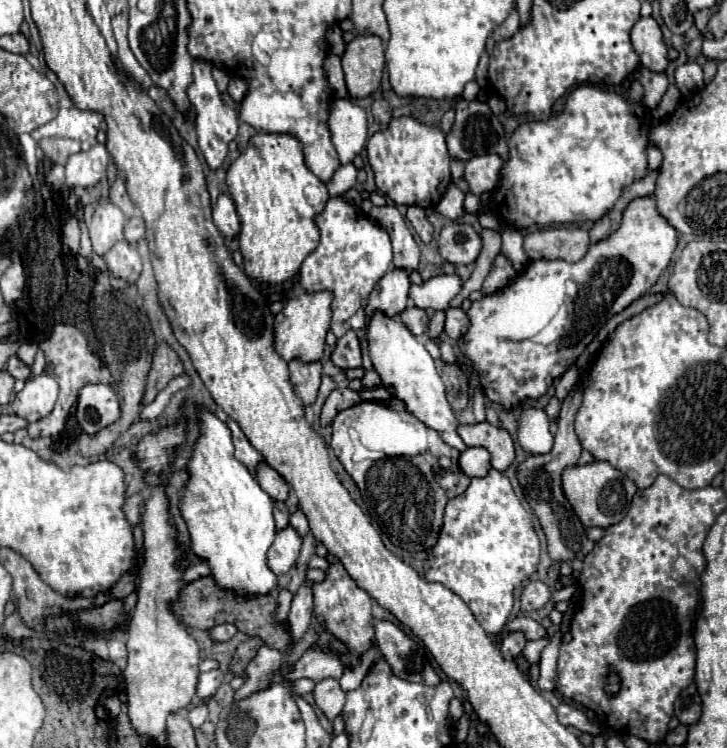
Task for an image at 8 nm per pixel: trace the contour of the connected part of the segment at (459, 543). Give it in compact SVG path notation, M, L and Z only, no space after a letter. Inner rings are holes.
M489 468L487 476L471 478L469 488L447 502L439 540L425 560L425 580L441 582L445 588L455 592L471 608L475 620L481 624L487 636L495 636L505 626L511 614L513 590L519 588L523 580L527 580L531 574L537 572L539 550L541 546L531 516L515 496L509 478L495 468Z

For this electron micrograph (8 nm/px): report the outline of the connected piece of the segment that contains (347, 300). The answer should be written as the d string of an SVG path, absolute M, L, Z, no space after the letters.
M331 198L327 202L323 214L317 216L317 228L321 232L321 242L315 252L305 258L299 270L299 284L307 292L329 290L333 294L331 320L345 322L371 294L379 276L391 268L391 236L385 228L373 224L365 214L357 212L345 198Z

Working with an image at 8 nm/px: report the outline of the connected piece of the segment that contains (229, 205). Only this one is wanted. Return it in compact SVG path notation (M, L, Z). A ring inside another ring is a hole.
M219 194L217 204L213 206L213 222L225 238L237 238L239 234L239 216L235 212L235 202L229 194Z

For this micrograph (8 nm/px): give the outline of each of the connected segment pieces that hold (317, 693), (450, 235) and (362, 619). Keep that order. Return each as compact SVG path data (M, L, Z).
M333 678L317 682L313 690L313 698L315 698L315 704L325 712L329 720L339 716L345 704L345 692L341 690L339 680L333 680Z
M449 224L439 236L439 254L445 262L455 266L473 264L481 252L481 236L471 224Z
M327 556L331 568L327 570L327 578L321 584L313 584L315 594L315 618L323 624L335 638L345 642L351 652L363 654L373 642L373 616L371 616L371 596L361 590L355 580L347 574L343 564L335 556Z

